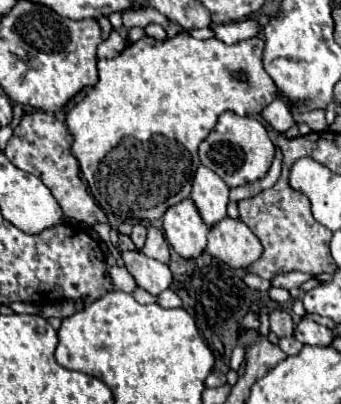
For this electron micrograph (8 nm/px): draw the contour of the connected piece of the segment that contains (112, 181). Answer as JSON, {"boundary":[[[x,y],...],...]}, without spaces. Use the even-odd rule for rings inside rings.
{"boundary":[[[149,35],[141,37],[137,43],[131,43],[121,55],[113,57],[113,59],[99,59],[97,61],[97,71],[99,71],[99,81],[95,87],[91,87],[87,91],[87,95],[83,97],[83,101],[79,101],[69,113],[67,113],[67,129],[73,135],[73,155],[79,161],[81,167],[81,175],[83,179],[89,183],[89,189],[95,197],[95,201],[111,215],[123,217],[123,219],[133,219],[133,221],[141,221],[141,219],[149,219],[155,221],[159,219],[171,205],[177,205],[179,201],[187,199],[191,193],[191,181],[193,181],[193,173],[199,167],[199,157],[197,157],[197,147],[203,139],[207,139],[207,135],[211,133],[211,129],[215,127],[217,119],[221,113],[225,111],[235,111],[237,115],[247,115],[247,117],[257,117],[273,99],[277,99],[277,89],[275,83],[271,81],[271,77],[265,73],[263,65],[261,65],[261,57],[263,57],[263,47],[265,41],[259,37],[253,39],[245,39],[239,41],[235,45],[227,45],[219,39],[195,39],[191,35],[175,35],[175,37],[167,37],[165,41],[157,41]],[[235,73],[243,73],[245,79],[237,79]]]}

